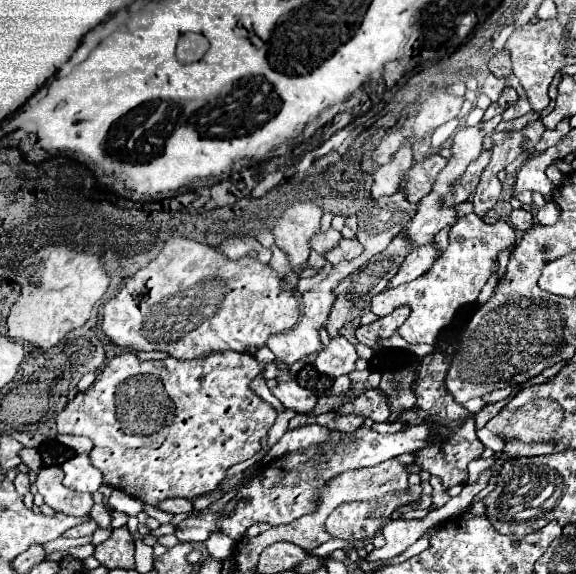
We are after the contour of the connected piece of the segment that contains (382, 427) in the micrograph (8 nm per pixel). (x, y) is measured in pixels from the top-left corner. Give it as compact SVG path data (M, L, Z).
M379 422L379 423L374 423L372 425L372 429L379 433L394 433L401 431L405 429L406 427L409 426L408 422L395 422L392 424L388 424L386 422Z

